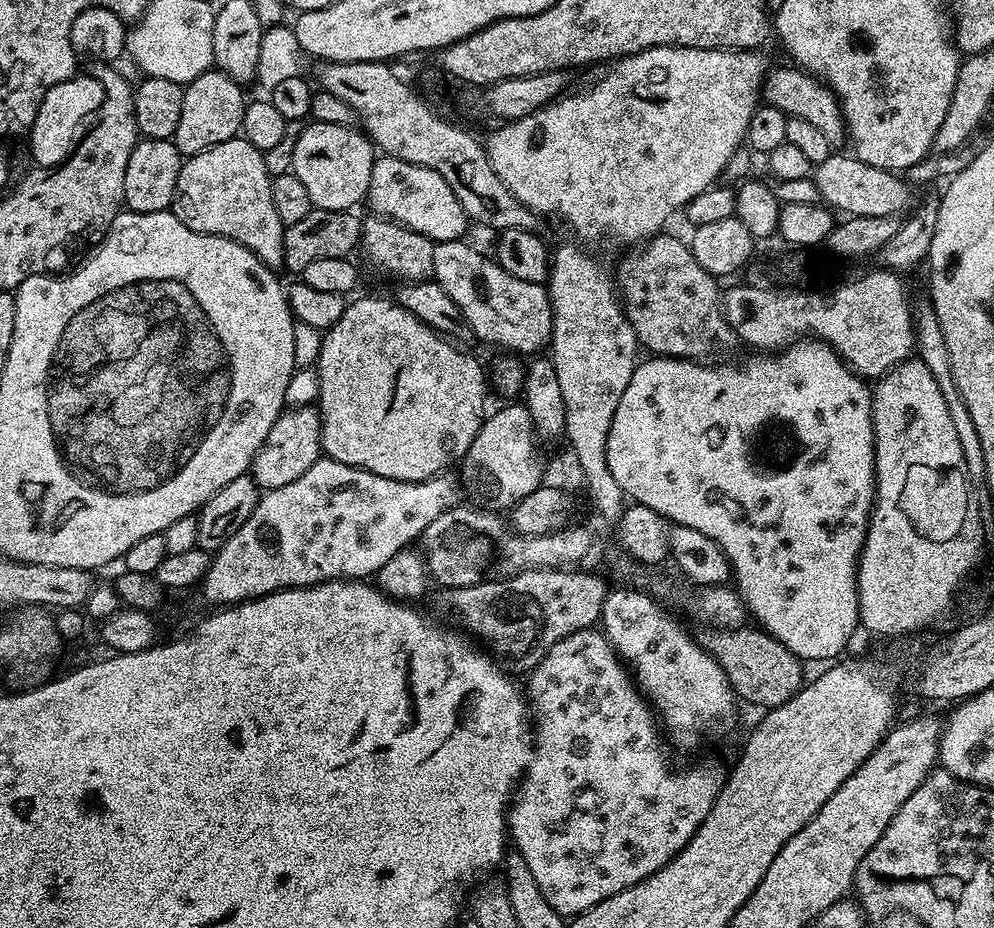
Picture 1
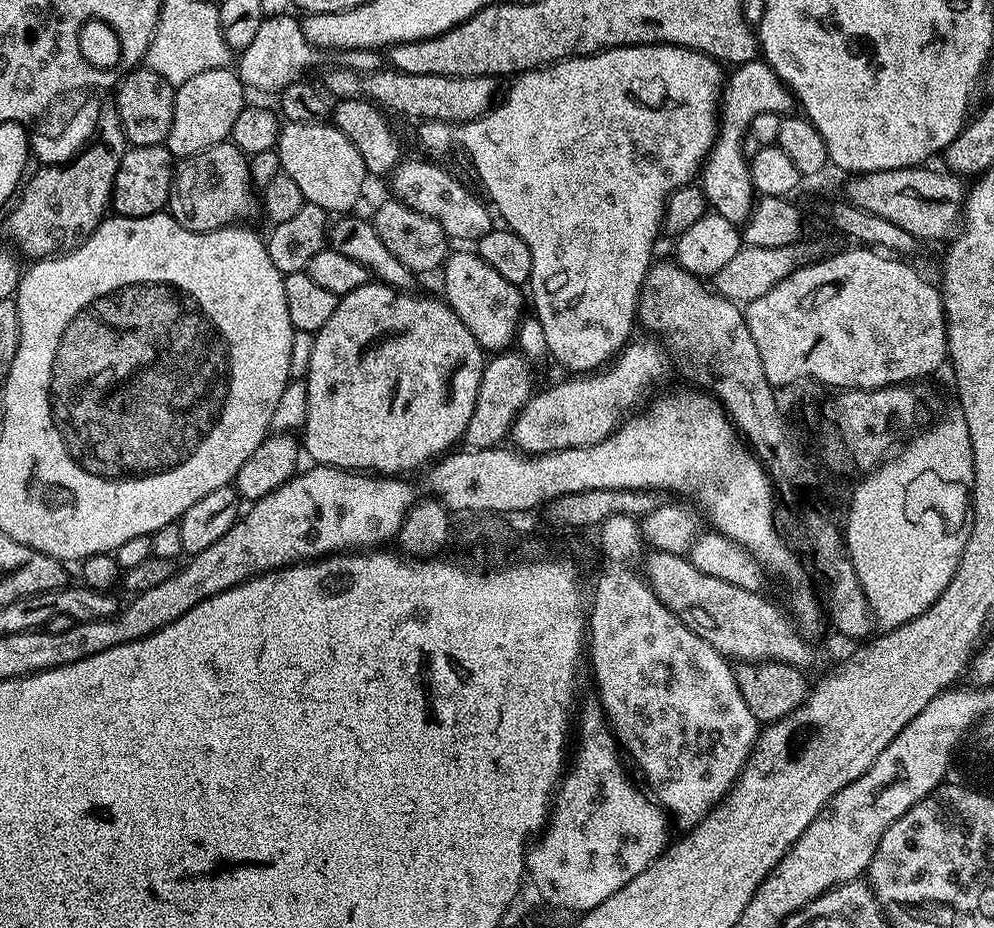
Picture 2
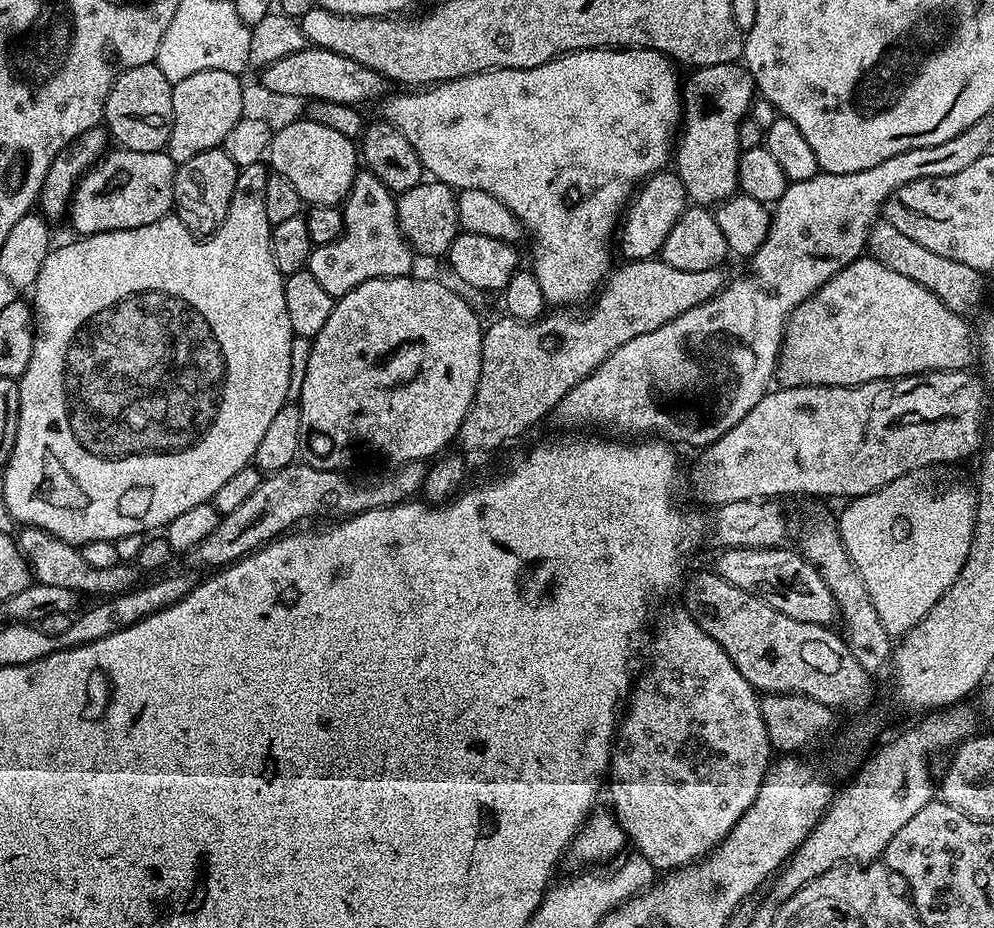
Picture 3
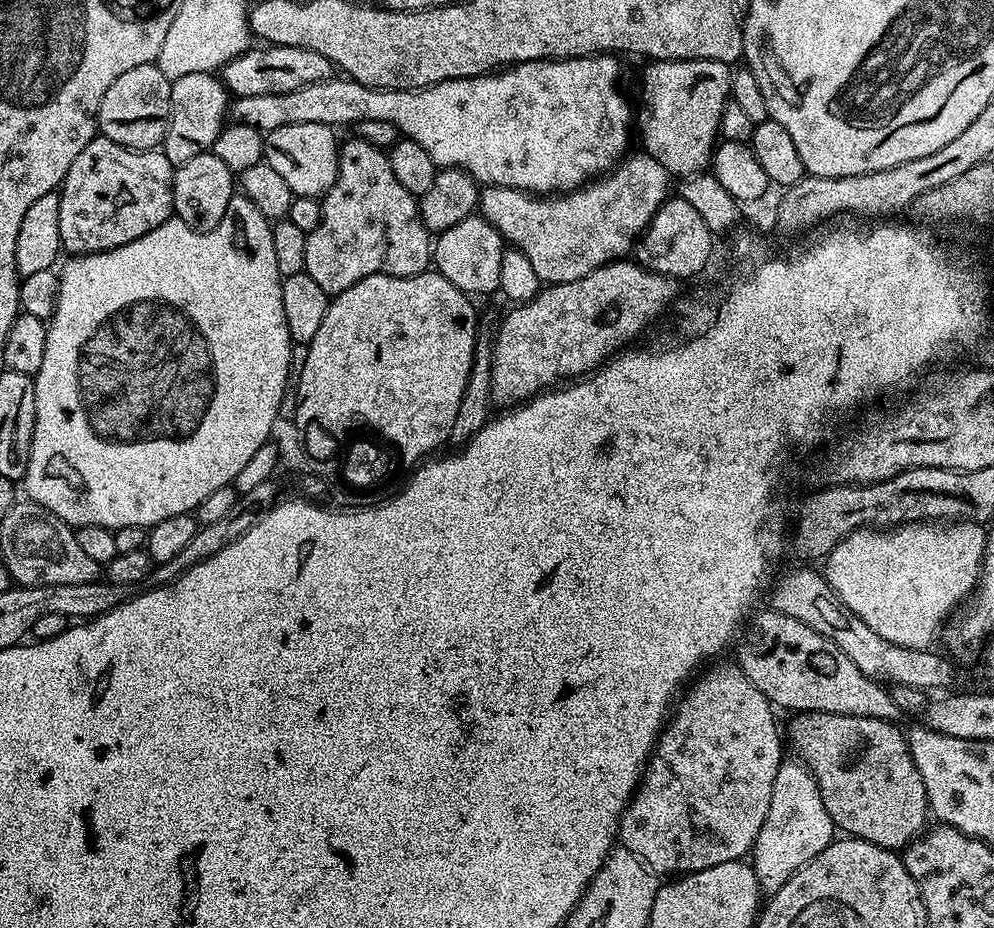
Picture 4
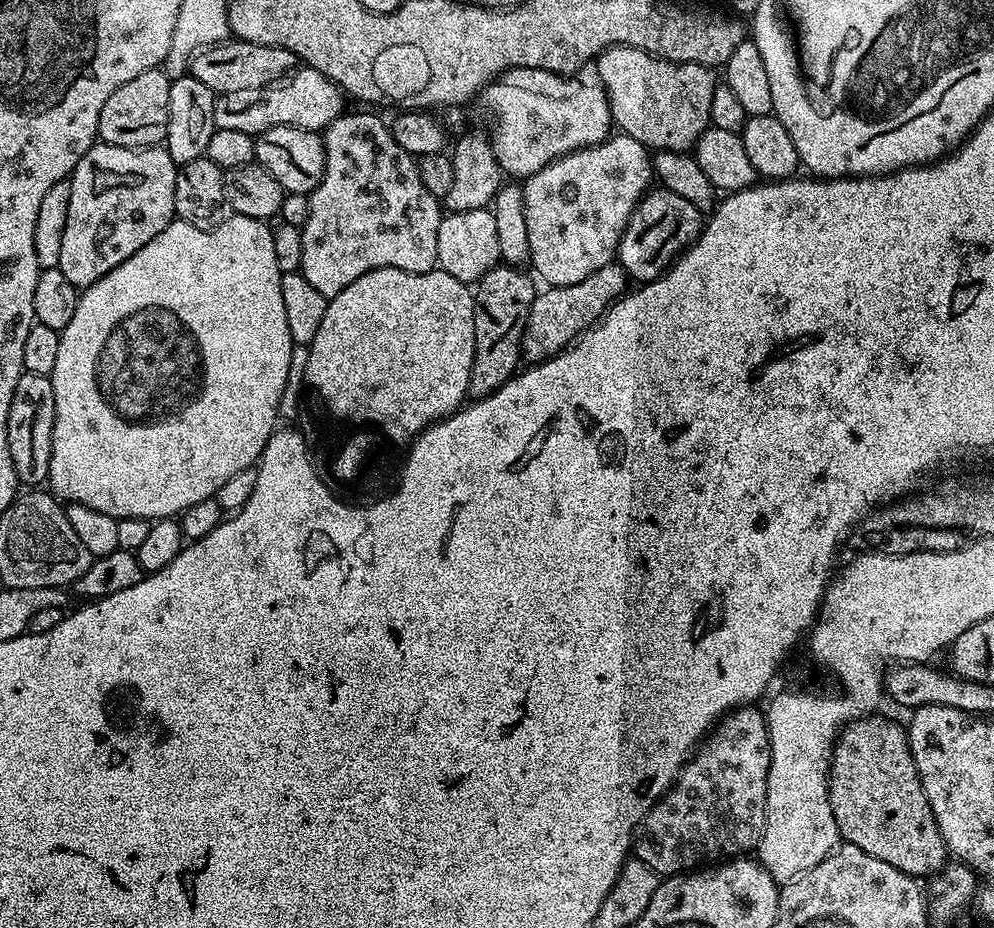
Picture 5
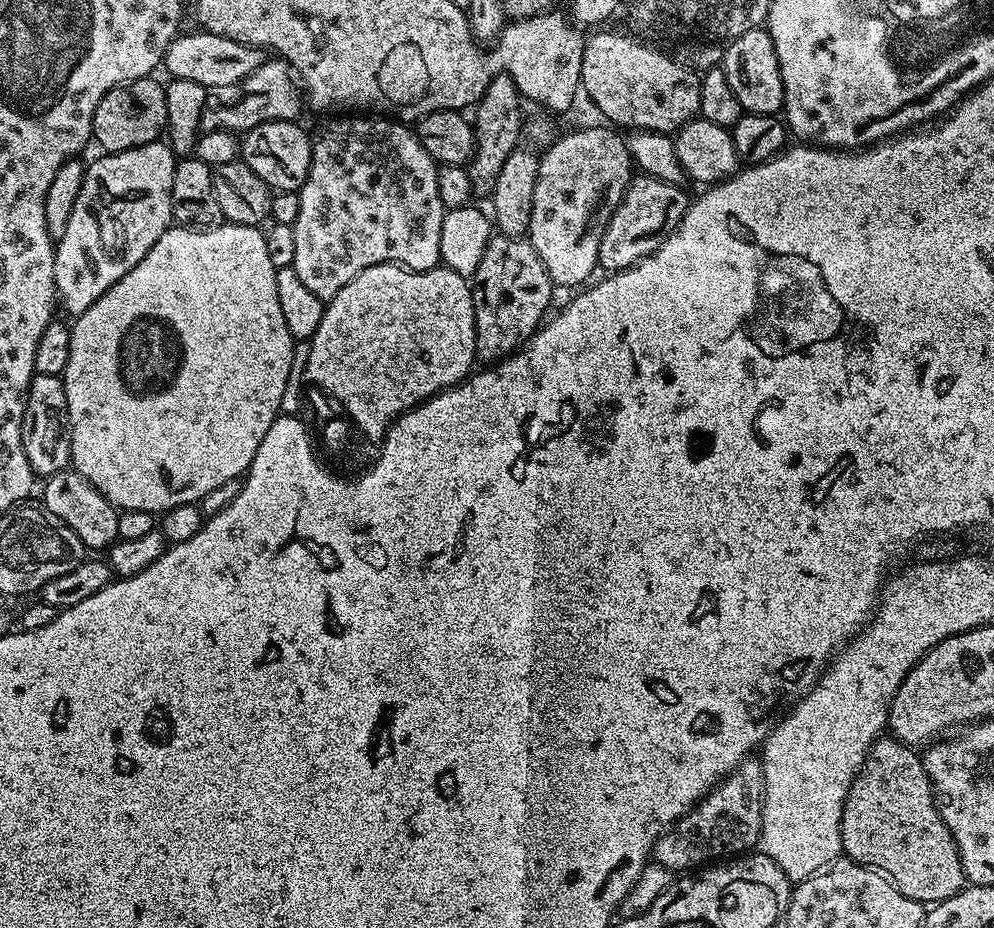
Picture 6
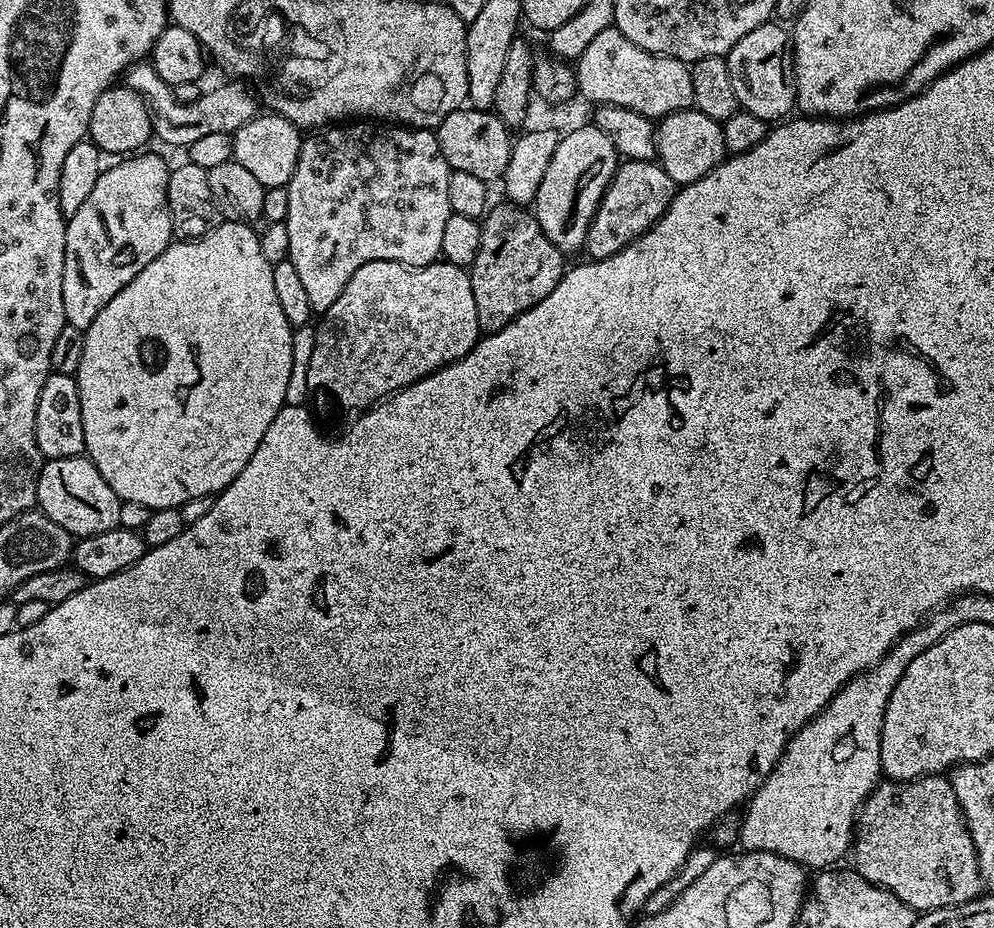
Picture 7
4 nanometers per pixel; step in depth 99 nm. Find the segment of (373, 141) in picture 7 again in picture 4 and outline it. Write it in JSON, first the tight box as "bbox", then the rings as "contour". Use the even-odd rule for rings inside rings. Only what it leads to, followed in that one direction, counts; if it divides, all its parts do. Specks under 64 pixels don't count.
{"bbox":[304,138,434,297],"contour":[[[359,138],[351,139],[340,144],[340,165],[338,166],[336,181],[334,186],[330,186],[330,190],[324,193],[322,197],[320,221],[318,226],[314,226],[314,230],[308,233],[308,241],[306,242],[306,266],[304,271],[310,274],[310,278],[314,278],[314,282],[318,282],[318,286],[322,286],[322,290],[328,292],[329,297],[336,296],[339,292],[350,290],[350,286],[354,286],[371,276],[417,276],[429,271],[432,249],[434,247],[428,227],[424,225],[420,217],[420,201],[414,194],[410,194],[410,190],[406,190],[406,186],[402,186],[402,182],[398,182],[398,178],[388,161],[388,152],[365,140]]]}

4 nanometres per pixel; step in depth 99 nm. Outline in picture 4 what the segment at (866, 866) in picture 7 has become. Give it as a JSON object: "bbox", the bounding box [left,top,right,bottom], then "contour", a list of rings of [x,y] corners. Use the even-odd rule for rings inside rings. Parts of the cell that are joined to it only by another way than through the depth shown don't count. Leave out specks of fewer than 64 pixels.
{"bbox":[786,712,930,850],"contour":[[[801,712],[791,717],[792,721],[788,724],[788,732],[786,728],[786,744],[796,751],[795,759],[808,769],[810,775],[816,780],[816,789],[820,792],[822,798],[822,806],[826,810],[826,814],[830,814],[833,825],[837,829],[840,828],[841,833],[847,834],[849,837],[865,840],[871,844],[877,844],[883,848],[891,848],[893,850],[903,850],[925,831],[926,823],[924,819],[929,819],[930,809],[928,806],[928,795],[924,789],[922,778],[918,774],[918,770],[912,761],[912,755],[908,749],[908,742],[903,731],[899,732],[897,726],[891,720],[883,720],[882,718],[866,718],[865,716],[847,716],[846,714],[830,714],[829,712]]]}

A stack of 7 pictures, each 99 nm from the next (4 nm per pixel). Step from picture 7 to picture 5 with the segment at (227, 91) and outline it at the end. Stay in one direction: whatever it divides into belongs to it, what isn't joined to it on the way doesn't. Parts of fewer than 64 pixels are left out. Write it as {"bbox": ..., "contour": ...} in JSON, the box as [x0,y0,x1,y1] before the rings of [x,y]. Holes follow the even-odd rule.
{"bbox":[214,66,346,138],"contour":[[[300,66],[284,79],[268,84],[265,88],[219,93],[214,102],[214,122],[217,128],[242,130],[254,138],[274,126],[290,126],[323,133],[330,122],[334,122],[334,118],[344,115],[344,103],[346,97],[334,81],[318,74],[318,70]]]}

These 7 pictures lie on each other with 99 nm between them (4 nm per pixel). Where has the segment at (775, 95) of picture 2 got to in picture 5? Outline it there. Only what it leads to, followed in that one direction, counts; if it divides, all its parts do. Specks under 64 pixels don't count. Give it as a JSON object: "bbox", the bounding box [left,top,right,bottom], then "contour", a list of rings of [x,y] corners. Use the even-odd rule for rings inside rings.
{"bbox":[594,48,718,152],"contour":[[[607,48],[605,52],[601,52],[594,61],[594,67],[600,77],[598,83],[603,88],[608,105],[612,111],[612,123],[623,135],[634,138],[638,142],[642,142],[645,148],[655,150],[656,152],[688,152],[695,149],[698,138],[706,129],[711,125],[712,119],[710,118],[710,101],[714,99],[714,90],[718,83],[718,76],[716,77],[711,67],[703,64],[676,64],[672,60],[664,60],[660,56],[652,56],[649,52],[643,52],[637,48]]]}

